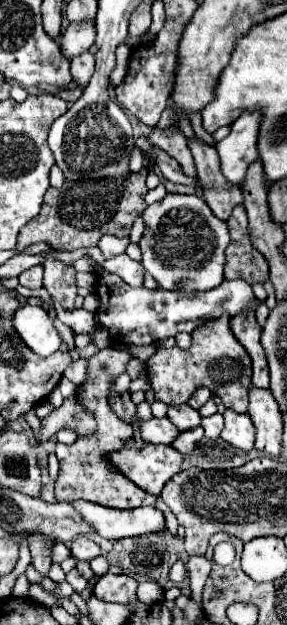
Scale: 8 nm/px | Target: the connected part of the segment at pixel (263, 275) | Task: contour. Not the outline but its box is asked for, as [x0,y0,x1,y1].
[226,205,268,283]

